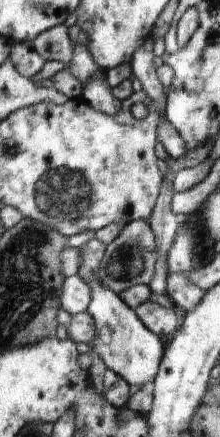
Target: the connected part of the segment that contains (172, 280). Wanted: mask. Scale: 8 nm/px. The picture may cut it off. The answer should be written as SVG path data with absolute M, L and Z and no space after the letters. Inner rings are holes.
M190 271L169 274L167 296L173 302L173 306L178 306L186 312L191 312L202 301L203 292L190 283Z

